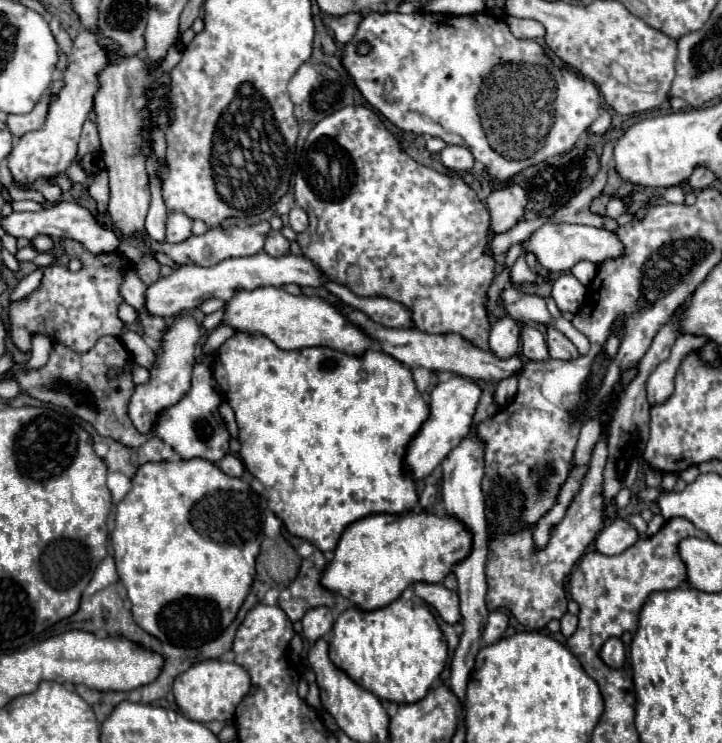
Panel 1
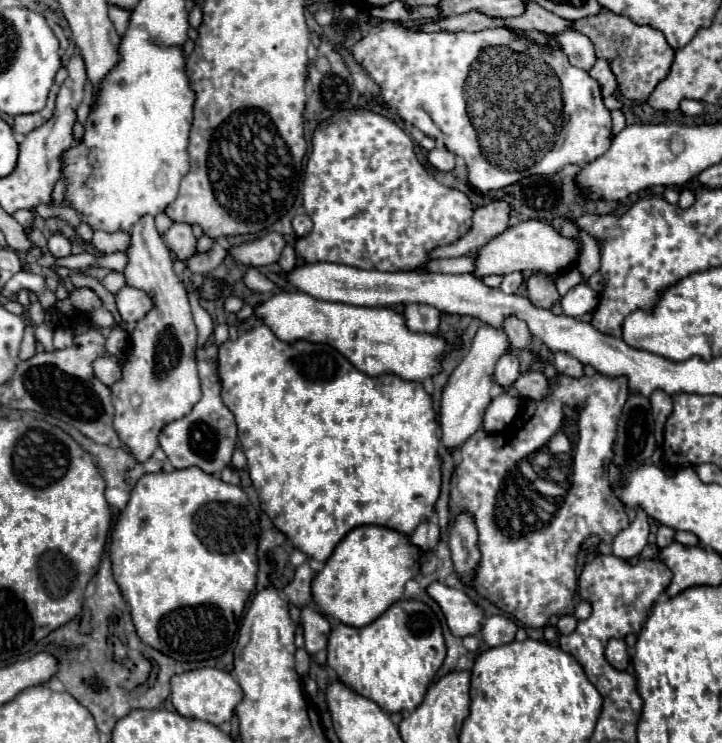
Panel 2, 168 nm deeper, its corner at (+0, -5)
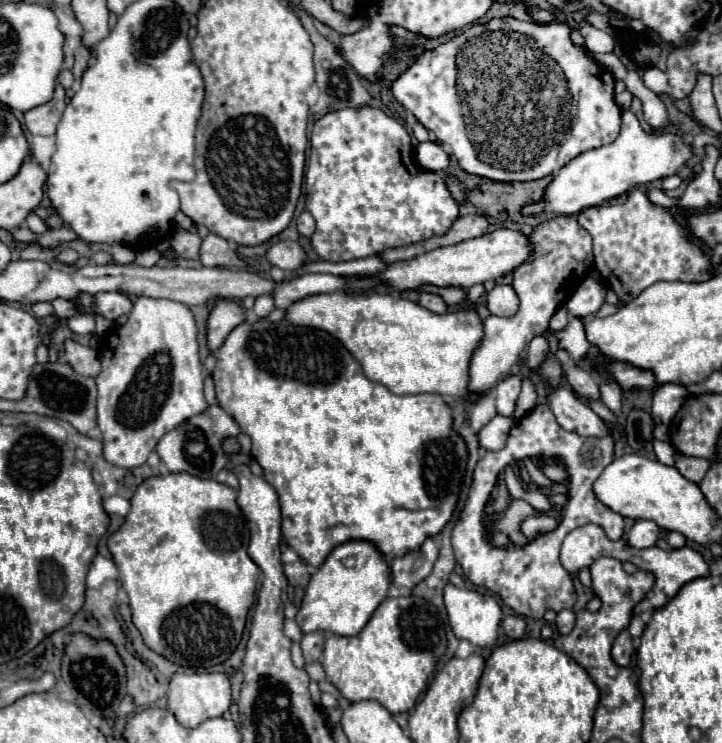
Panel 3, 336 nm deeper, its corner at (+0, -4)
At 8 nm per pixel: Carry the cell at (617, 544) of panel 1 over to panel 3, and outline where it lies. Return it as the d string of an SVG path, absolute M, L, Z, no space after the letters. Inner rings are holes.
M638 519L626 535L626 543L636 549L652 547L658 539L658 525L648 519Z

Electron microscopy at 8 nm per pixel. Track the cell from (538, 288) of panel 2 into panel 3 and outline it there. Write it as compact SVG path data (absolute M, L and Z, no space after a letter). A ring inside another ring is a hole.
M558 215L540 223L530 235L534 247L534 261L524 263L514 269L512 287L520 297L520 309L514 317L486 317L484 319L484 337L474 349L468 369L468 393L470 395L488 395L496 383L510 371L514 371L524 347L528 347L534 335L544 335L550 341L552 351L558 351L556 339L546 333L548 321L562 305L576 285L584 281L592 269L592 237L578 225L572 215Z

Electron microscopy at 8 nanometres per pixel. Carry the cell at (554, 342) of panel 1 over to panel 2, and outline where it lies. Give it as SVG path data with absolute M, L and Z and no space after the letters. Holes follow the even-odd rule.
M556 352L556 360L554 360L554 366L560 374L564 376L572 376L572 378L582 378L584 376L584 370L582 370L582 364L576 362L576 358L564 354L564 352Z

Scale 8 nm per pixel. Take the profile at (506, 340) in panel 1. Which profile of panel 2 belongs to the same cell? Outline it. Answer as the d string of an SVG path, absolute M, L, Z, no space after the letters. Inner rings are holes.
M504 354L496 364L496 372L494 372L496 384L502 386L504 392L512 392L510 386L516 382L518 376L520 376L520 364L516 354Z

